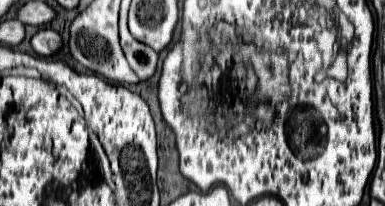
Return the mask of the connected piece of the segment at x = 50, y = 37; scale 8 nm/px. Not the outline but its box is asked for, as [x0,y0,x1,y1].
[30,28,62,56]

